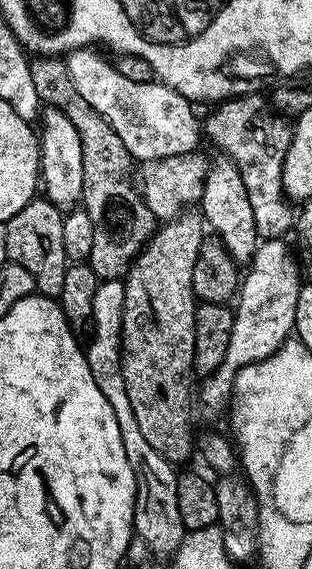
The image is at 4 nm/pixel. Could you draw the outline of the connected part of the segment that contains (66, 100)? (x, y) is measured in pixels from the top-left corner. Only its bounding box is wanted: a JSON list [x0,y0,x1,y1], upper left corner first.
[30,57,158,280]

